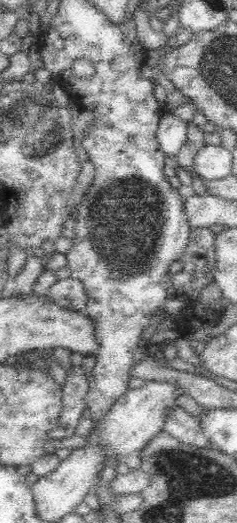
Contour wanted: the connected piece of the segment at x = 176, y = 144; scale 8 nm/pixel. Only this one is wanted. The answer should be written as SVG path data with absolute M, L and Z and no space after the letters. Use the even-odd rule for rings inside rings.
M167 112L158 124L158 147L165 156L174 157L186 142L187 124L172 112Z

